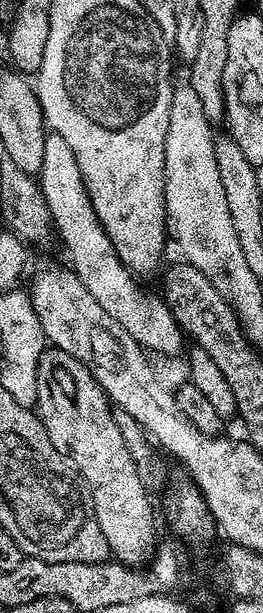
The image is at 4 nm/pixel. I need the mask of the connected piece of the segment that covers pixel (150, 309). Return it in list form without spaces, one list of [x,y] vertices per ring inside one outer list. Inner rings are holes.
[[[59,132],[46,135],[38,181],[45,194],[46,205],[49,206],[52,227],[67,248],[73,264],[72,271],[88,295],[96,298],[98,305],[146,351],[151,352],[154,344],[151,344],[151,340],[143,340],[143,336],[135,337],[135,332],[180,332],[181,329],[163,298],[157,294],[150,296],[147,292],[141,292],[138,279],[121,262],[112,240],[97,218],[73,148]]]

